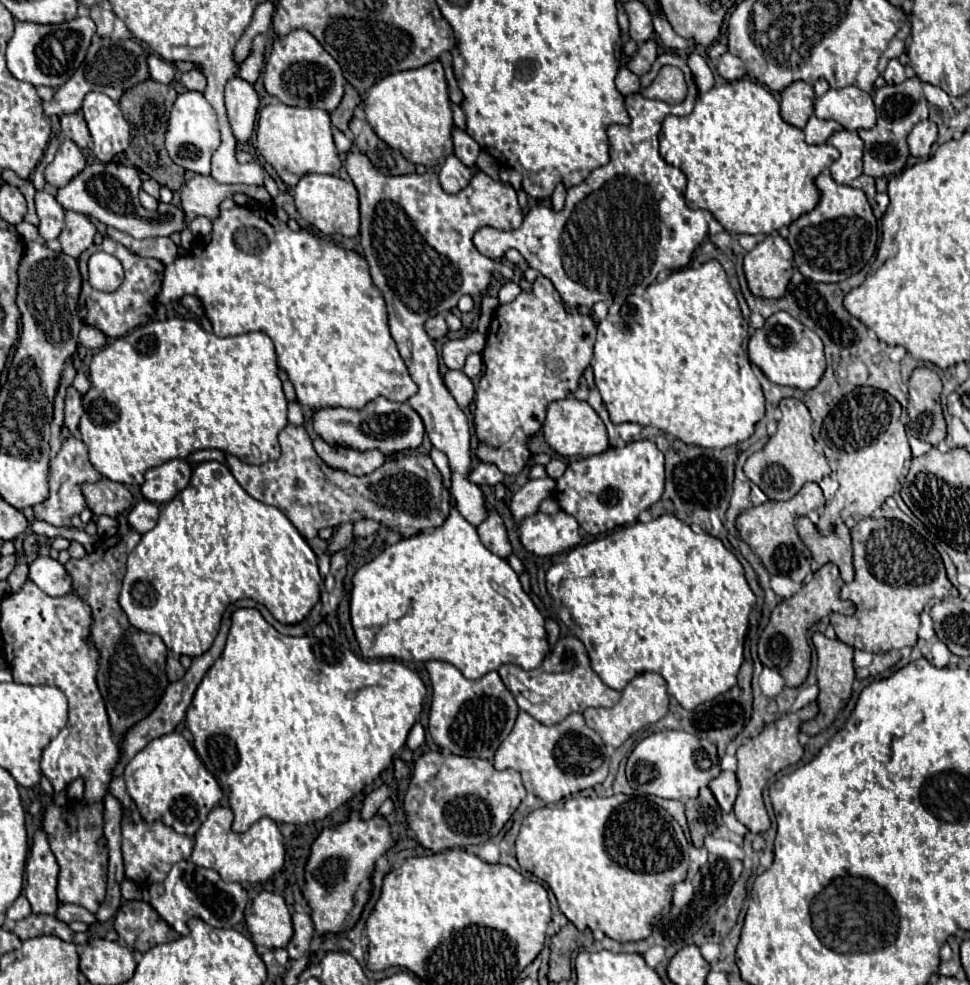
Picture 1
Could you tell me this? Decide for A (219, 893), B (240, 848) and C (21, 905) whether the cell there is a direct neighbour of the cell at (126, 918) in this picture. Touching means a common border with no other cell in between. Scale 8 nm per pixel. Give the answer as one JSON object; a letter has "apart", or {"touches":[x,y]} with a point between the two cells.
{"A":{"touches":[160,916]},"B":"apart","C":"apart"}

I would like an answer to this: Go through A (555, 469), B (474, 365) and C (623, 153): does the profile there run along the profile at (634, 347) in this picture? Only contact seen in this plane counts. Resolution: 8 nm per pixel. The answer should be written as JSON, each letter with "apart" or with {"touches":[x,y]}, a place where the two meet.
{"A":"apart","B":"apart","C":{"touches":[633,293]}}

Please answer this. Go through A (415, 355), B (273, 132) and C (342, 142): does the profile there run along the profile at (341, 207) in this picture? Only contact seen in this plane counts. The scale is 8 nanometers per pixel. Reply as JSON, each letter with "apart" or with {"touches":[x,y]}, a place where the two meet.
{"A":{"touches":[358,206]},"B":{"touches":[313,173]},"C":"apart"}

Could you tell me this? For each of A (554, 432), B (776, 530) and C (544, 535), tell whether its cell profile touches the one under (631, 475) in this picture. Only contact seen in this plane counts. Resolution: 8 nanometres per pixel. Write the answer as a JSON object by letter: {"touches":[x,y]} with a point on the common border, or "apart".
{"A":{"touches":[589,455]},"B":"apart","C":{"touches":[574,519]}}

